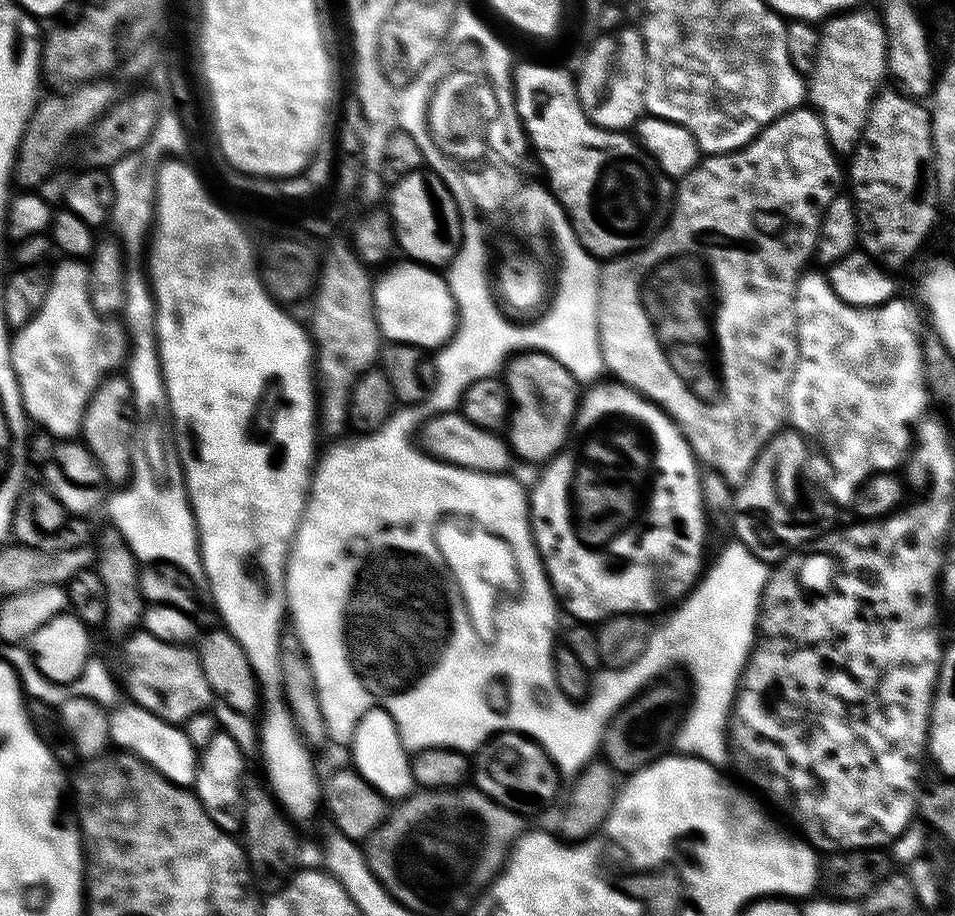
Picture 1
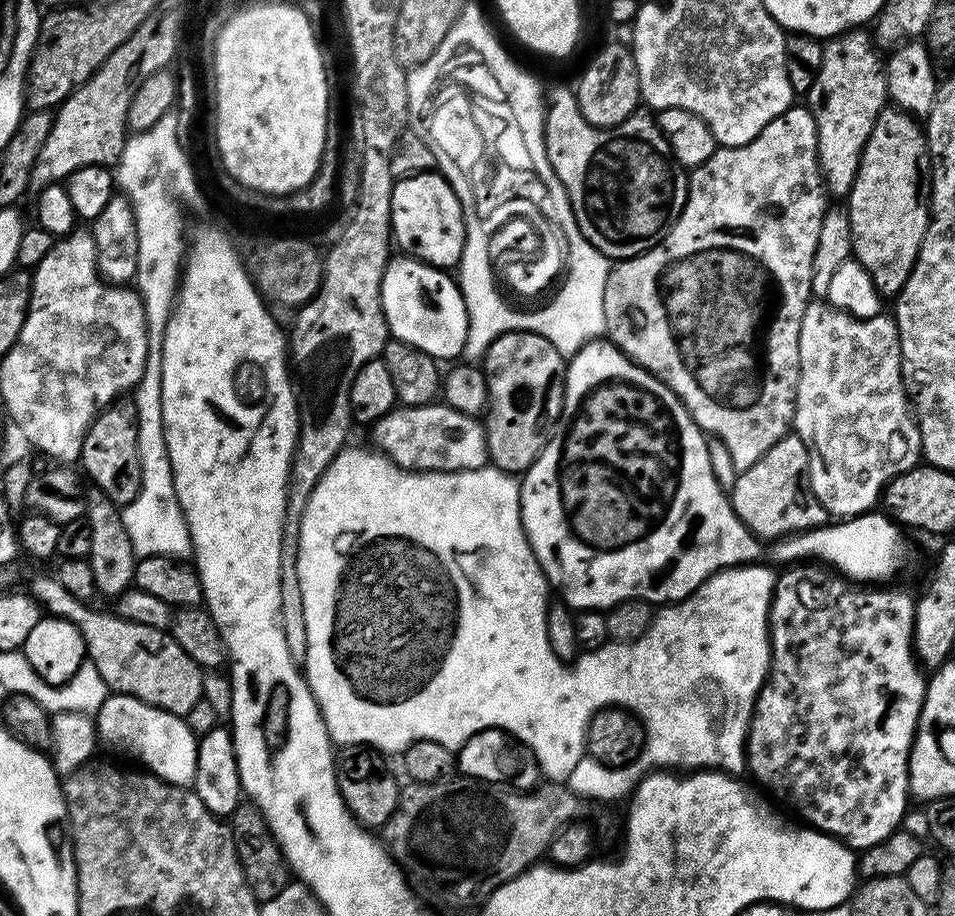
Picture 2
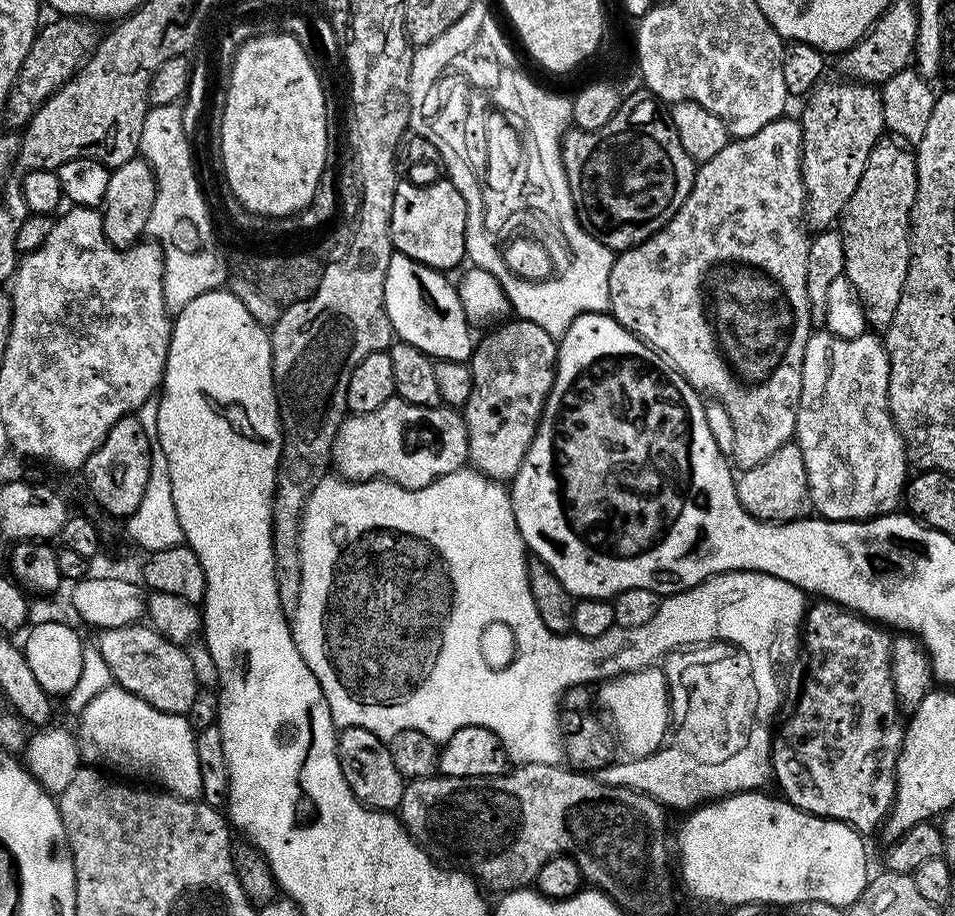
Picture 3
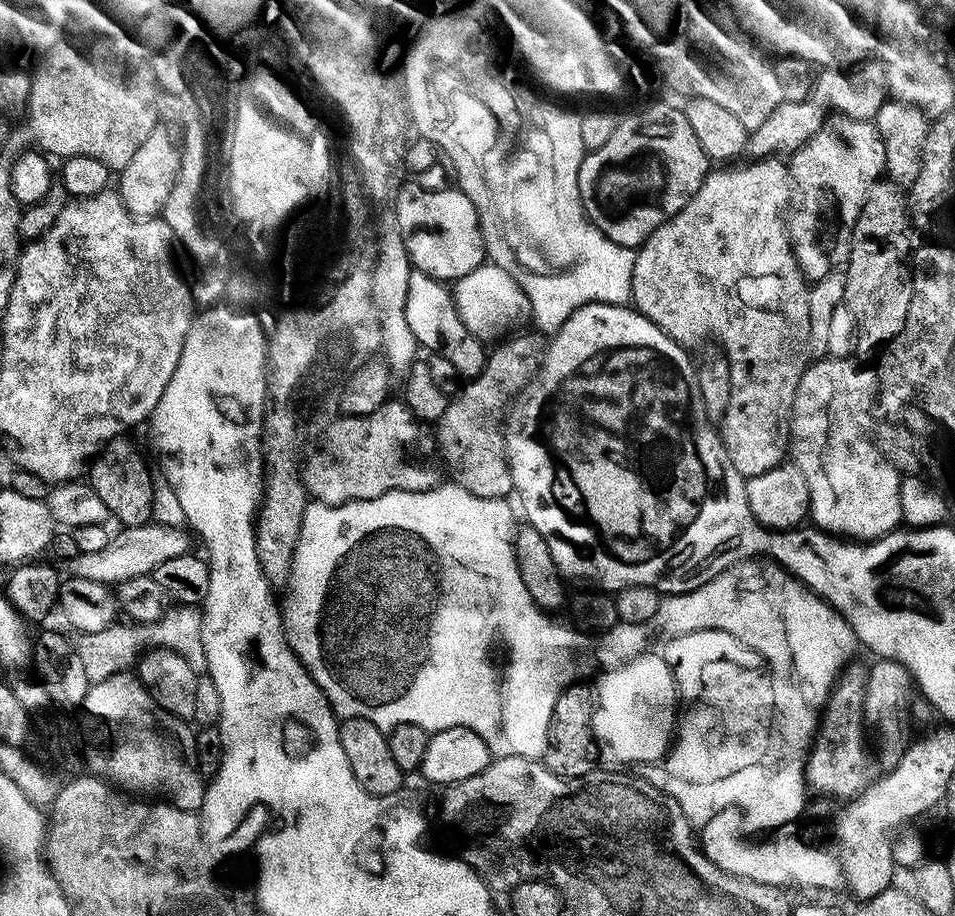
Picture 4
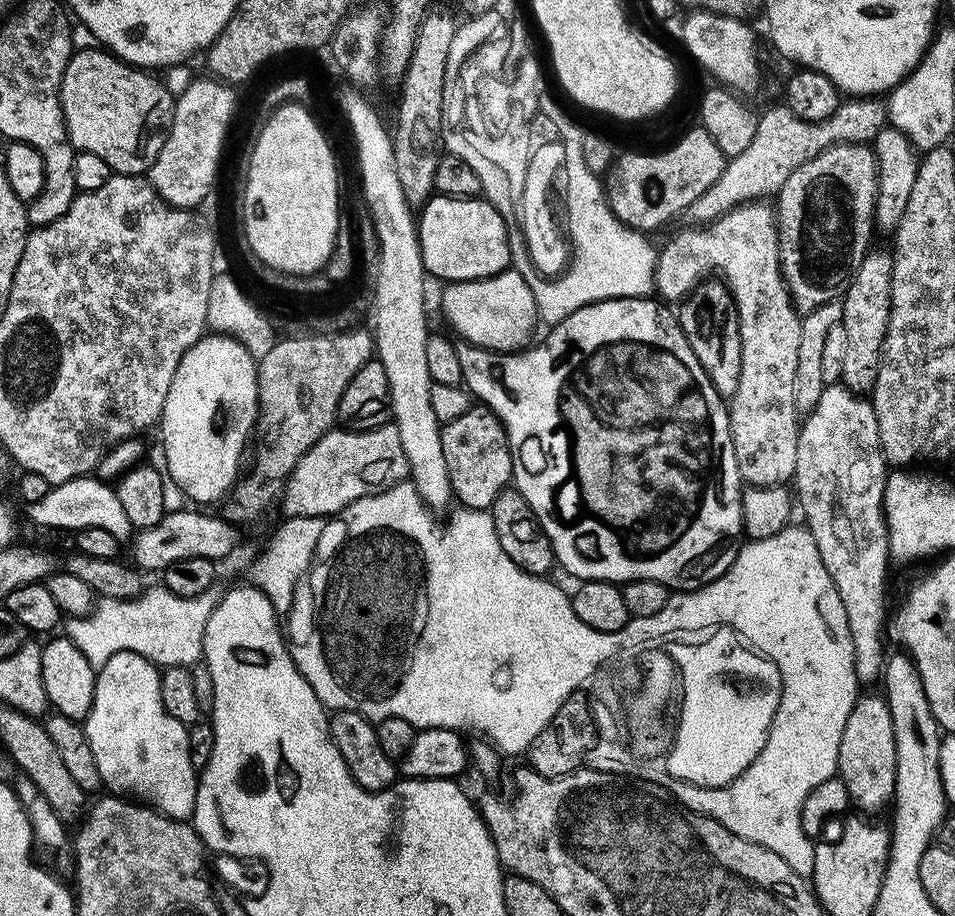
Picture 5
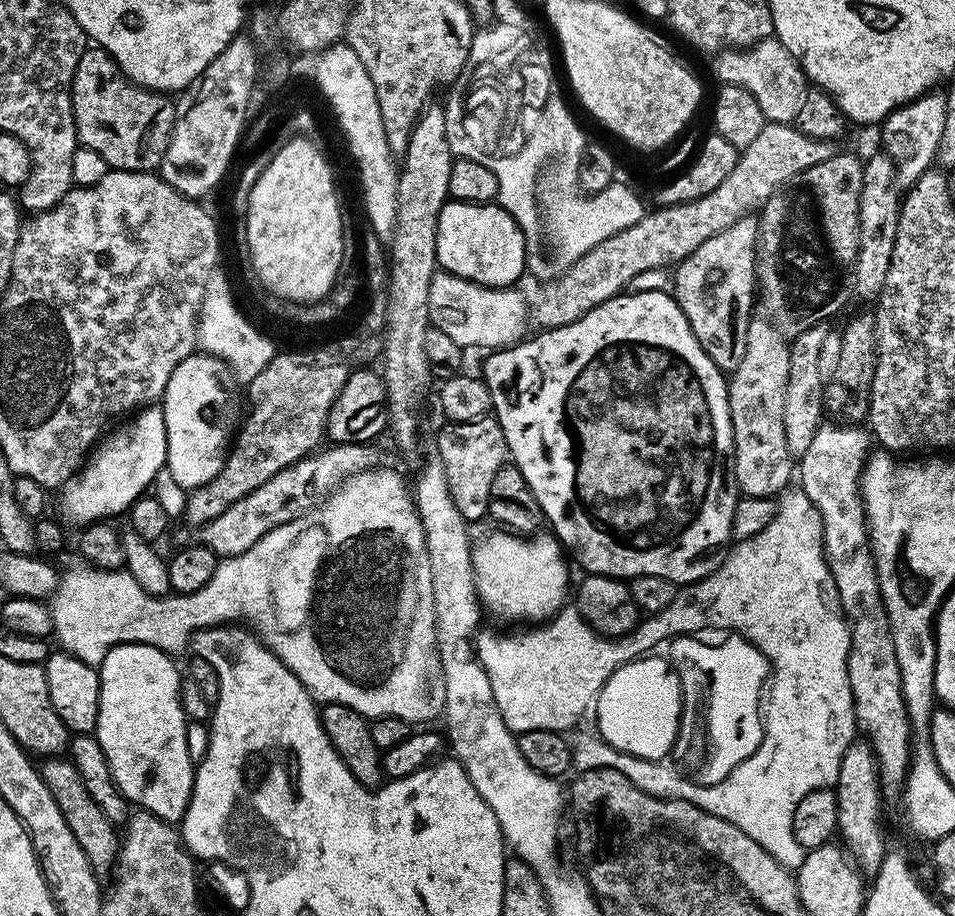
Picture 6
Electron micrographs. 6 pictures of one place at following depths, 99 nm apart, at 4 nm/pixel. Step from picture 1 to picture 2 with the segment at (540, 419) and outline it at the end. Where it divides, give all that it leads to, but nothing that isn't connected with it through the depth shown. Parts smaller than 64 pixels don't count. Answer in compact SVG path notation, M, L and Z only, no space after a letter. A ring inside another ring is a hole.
M506 332L490 342L482 367L488 387L488 406L482 413L488 459L501 472L523 474L544 447L546 436L540 433L540 419L552 379L563 377L566 371L565 357L540 333Z

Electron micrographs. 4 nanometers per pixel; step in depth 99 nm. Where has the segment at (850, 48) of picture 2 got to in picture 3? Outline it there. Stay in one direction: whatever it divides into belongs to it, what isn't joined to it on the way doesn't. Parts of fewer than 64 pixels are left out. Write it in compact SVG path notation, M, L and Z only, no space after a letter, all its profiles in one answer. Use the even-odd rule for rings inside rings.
M833 78L829 84L820 82L811 89L807 97L808 109L798 116L804 130L802 159L800 169L804 175L804 195L806 197L806 216L809 221L817 220L820 226L828 226L831 220L839 221L844 209L848 207L852 195L858 190L866 162L874 146L885 135L884 115L880 101L880 88L871 84L853 83L848 79Z

